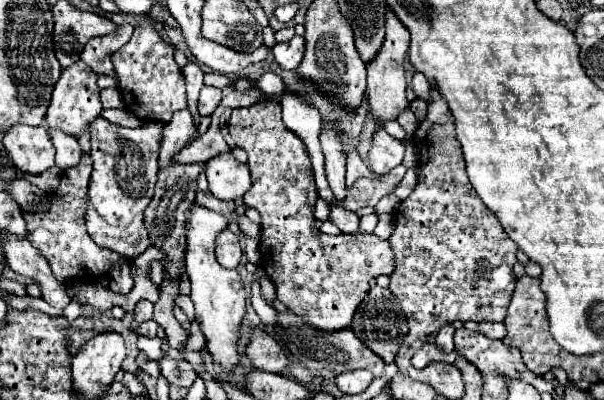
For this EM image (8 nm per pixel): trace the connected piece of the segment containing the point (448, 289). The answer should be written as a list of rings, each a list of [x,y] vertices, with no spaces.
[[[431,90],[433,100],[429,102],[427,118],[419,124],[415,132],[415,148],[421,156],[421,174],[415,190],[405,198],[397,212],[395,212],[395,232],[389,238],[391,248],[395,252],[395,274],[391,276],[389,290],[397,296],[407,322],[409,322],[409,334],[403,338],[403,344],[399,348],[399,354],[395,358],[395,364],[399,372],[407,372],[411,368],[411,358],[427,342],[427,338],[437,332],[443,324],[453,320],[505,320],[507,306],[511,302],[511,294],[515,290],[515,274],[513,264],[517,262],[515,252],[517,244],[505,234],[503,226],[499,226],[499,220],[483,202],[479,202],[479,196],[475,194],[463,162],[463,152],[459,146],[459,140],[455,138],[455,118],[451,118],[451,112],[447,108],[447,102],[439,98],[437,90]]]

